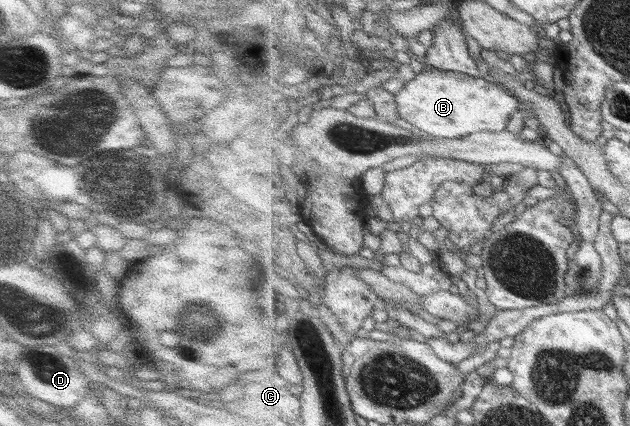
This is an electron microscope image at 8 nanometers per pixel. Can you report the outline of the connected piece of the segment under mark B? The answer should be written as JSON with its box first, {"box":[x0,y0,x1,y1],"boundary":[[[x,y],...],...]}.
{"box":[395,67,524,139],"boundary":[[[432,67],[417,74],[411,81],[405,82],[404,88],[395,94],[397,110],[402,123],[417,129],[423,134],[440,139],[460,139],[482,131],[501,132],[516,112],[524,110],[524,104],[514,93],[505,89],[498,82],[490,83],[482,77],[448,72]]]}

